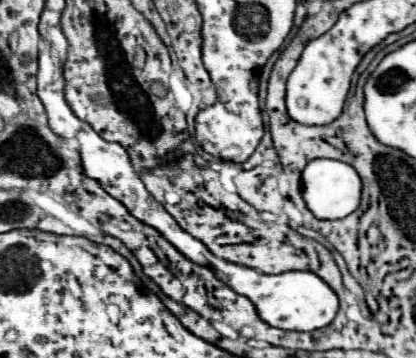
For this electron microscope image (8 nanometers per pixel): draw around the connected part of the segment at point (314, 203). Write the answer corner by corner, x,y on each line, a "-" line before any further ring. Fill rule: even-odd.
316,158
306,164
300,176
302,182
302,198
308,206
308,210
320,218
320,220
338,220
352,214
360,204
360,192
362,182
358,172
340,160
328,160
328,158

